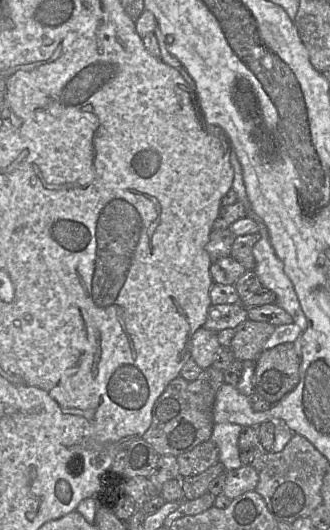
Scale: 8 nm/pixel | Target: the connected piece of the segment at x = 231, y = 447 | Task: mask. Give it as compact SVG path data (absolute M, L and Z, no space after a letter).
M214 423L211 440L215 442L219 450L219 462L221 462L225 471L235 470L240 468L242 462L240 460L240 449L238 445L239 435L242 430L242 426L234 423Z

